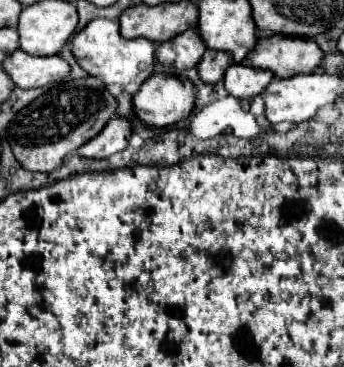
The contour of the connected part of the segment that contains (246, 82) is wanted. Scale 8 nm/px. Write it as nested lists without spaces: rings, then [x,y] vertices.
[[[229,65],[223,83],[229,95],[237,99],[253,99],[265,91],[271,79],[273,79],[271,71],[245,65]]]

